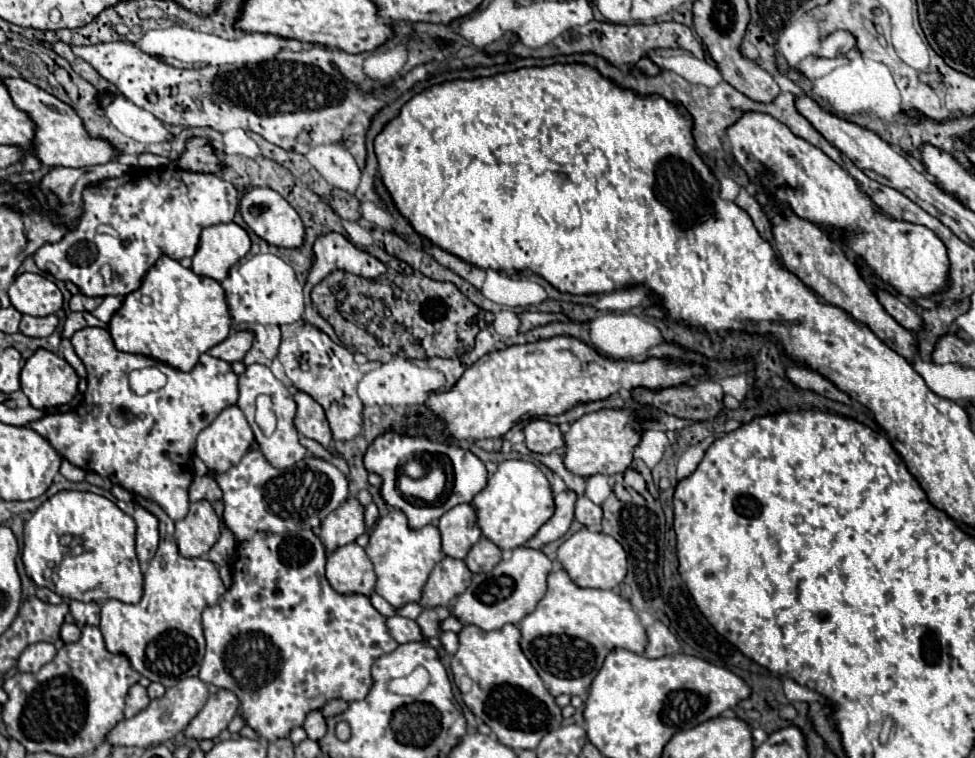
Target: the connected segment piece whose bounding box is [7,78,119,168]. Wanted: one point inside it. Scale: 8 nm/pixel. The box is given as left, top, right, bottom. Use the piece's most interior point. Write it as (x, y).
(61, 140)

